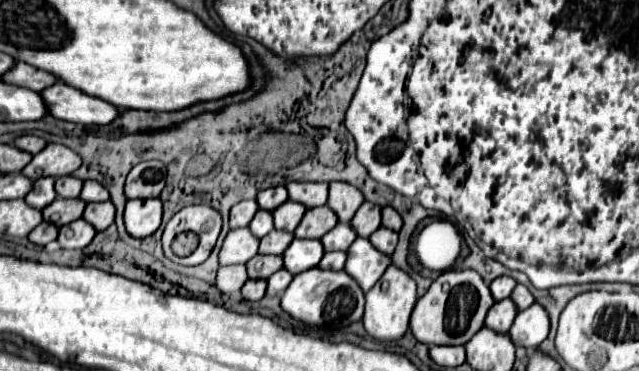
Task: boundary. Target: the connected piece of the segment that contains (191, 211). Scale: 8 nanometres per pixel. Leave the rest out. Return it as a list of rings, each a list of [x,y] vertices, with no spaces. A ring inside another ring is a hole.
[[[185,206],[183,210],[179,210],[165,226],[163,230],[163,254],[175,262],[175,264],[183,264],[183,266],[197,266],[201,262],[207,260],[207,256],[211,254],[217,236],[221,232],[221,216],[217,210],[209,208],[209,206]],[[179,232],[195,232],[199,236],[199,246],[197,250],[187,256],[187,258],[177,258],[171,252],[171,240],[179,234]]]

